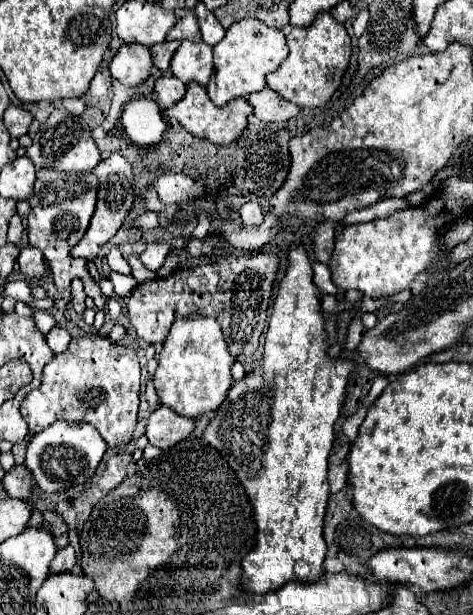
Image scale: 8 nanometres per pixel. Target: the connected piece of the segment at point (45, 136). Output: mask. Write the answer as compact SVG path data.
M54 110L44 124L44 130L32 140L32 146L26 150L26 156L34 162L34 166L40 168L54 168L60 172L90 172L100 162L100 152L90 136L90 128L76 120L76 116Z

